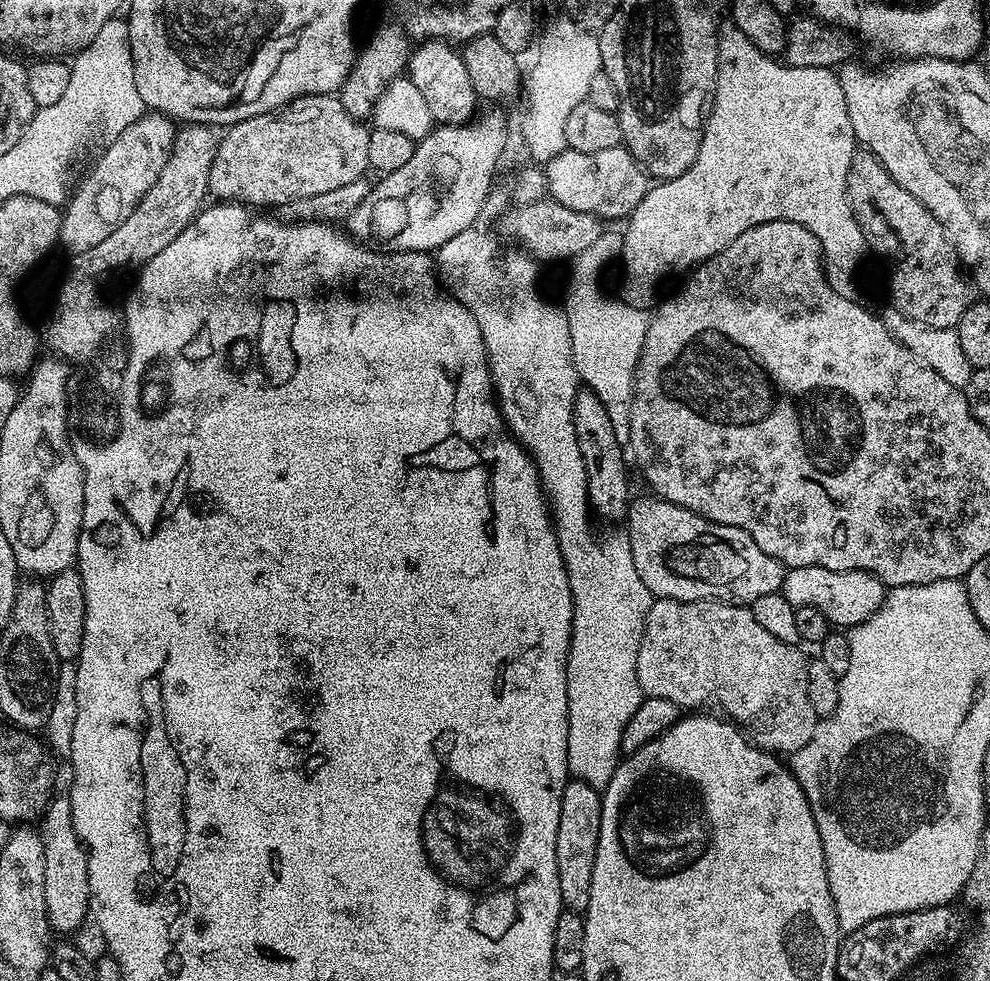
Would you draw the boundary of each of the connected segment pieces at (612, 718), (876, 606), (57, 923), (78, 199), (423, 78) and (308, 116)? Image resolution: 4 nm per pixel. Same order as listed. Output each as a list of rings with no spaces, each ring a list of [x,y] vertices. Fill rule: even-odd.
[[[493,191],[480,212],[480,219],[436,249],[434,264],[442,277],[443,287],[455,300],[462,302],[470,314],[474,314],[482,330],[482,342],[486,342],[488,368],[492,371],[492,386],[500,414],[508,425],[508,431],[516,437],[517,444],[532,457],[540,476],[540,487],[550,505],[556,541],[564,559],[574,602],[572,641],[566,666],[568,771],[575,779],[603,790],[616,773],[622,756],[622,734],[630,718],[634,718],[634,710],[638,710],[642,699],[636,667],[638,650],[644,641],[644,620],[654,597],[634,566],[634,554],[627,535],[620,531],[604,532],[599,536],[588,521],[590,507],[586,467],[579,454],[574,430],[574,404],[581,382],[576,375],[570,350],[569,323],[563,307],[544,298],[538,284],[541,265],[533,257],[527,254],[496,256],[496,240],[488,233],[486,220],[505,211],[504,200],[506,202],[503,191]]]
[[[802,566],[785,571],[782,594],[795,608],[822,610],[829,625],[840,630],[851,630],[880,609],[886,585],[871,572],[835,572],[822,566]]]
[[[67,795],[58,796],[49,799],[38,824],[46,854],[46,914],[53,933],[76,932],[83,926],[84,919],[87,921],[90,916],[92,891],[88,881],[88,849],[74,830],[72,807]]]
[[[146,114],[107,145],[100,161],[92,168],[80,189],[67,201],[60,218],[59,247],[79,254],[98,246],[130,218],[142,198],[158,182],[176,146],[177,125],[163,114]]]
[[[428,38],[420,43],[424,44],[418,45],[417,48],[415,45],[408,57],[407,79],[412,80],[414,86],[418,86],[437,125],[468,124],[477,115],[478,97],[474,82],[470,82],[470,74],[466,74],[463,55],[457,49],[455,52],[451,43],[441,40]]]
[[[329,94],[326,96],[303,96],[298,100],[292,101],[287,108],[281,108],[278,112],[267,112],[266,114],[258,114],[254,118],[246,118],[242,122],[231,125],[227,129],[225,136],[219,137],[216,153],[214,154],[214,162],[210,166],[210,178],[208,179],[208,191],[220,202],[231,202],[233,204],[242,204],[251,206],[256,210],[268,210],[264,208],[273,208],[279,210],[285,204],[290,202],[298,202],[302,198],[315,198],[317,194],[327,194],[330,190],[338,190],[340,186],[350,186],[350,182],[361,179],[369,171],[368,159],[370,158],[368,141],[369,129],[363,123],[355,120],[353,116],[346,110],[346,106],[342,106],[339,95]]]

